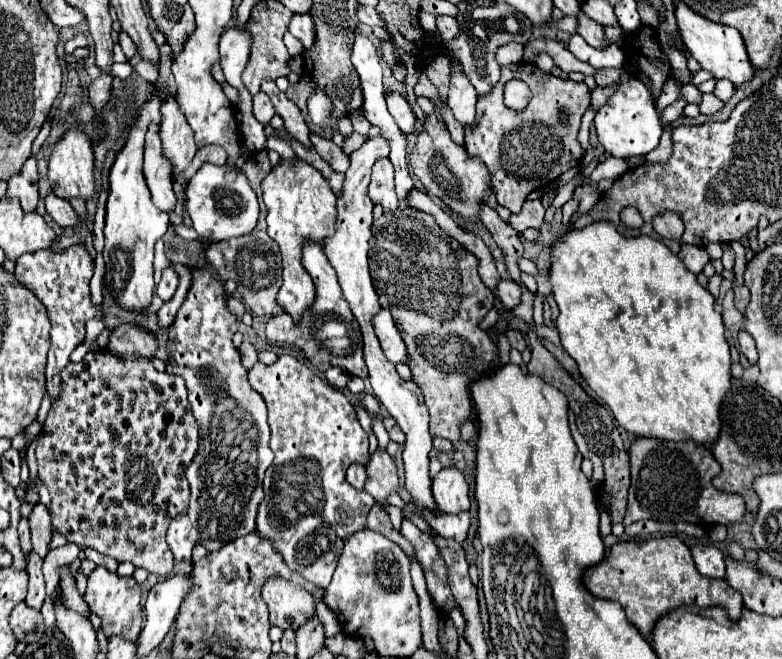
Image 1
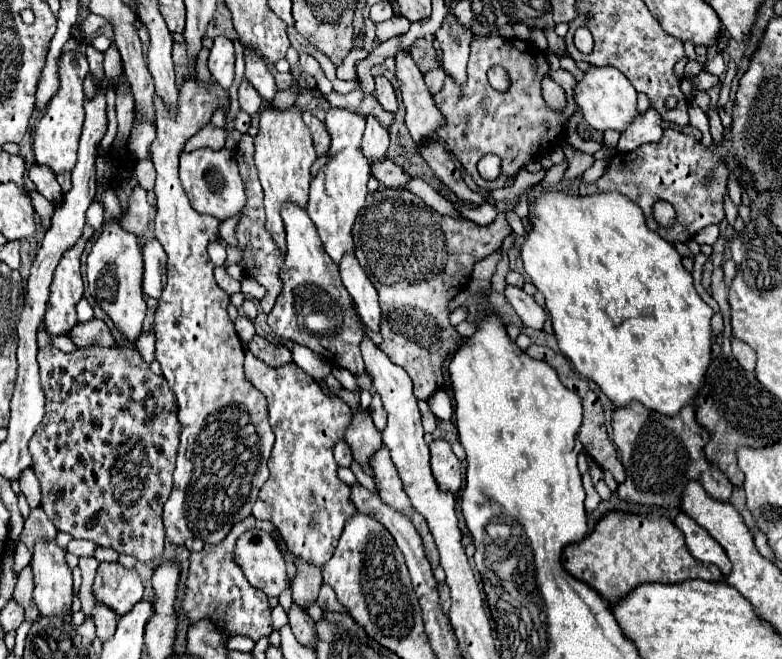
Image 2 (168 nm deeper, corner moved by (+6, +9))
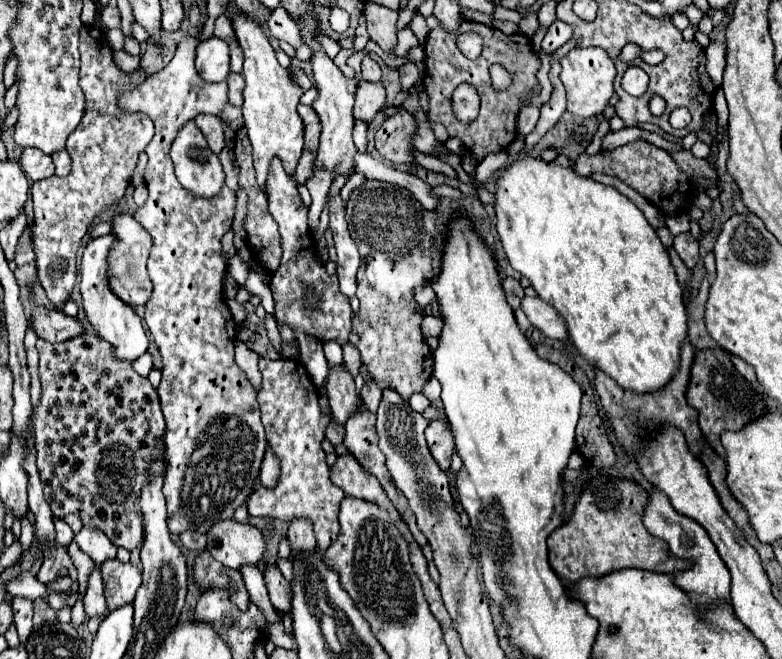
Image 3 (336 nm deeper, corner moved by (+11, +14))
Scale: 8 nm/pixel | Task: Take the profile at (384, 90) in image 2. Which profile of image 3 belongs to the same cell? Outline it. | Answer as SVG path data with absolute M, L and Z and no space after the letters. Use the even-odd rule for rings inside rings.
M364 56L360 78L362 78L362 80L368 80L368 82L378 82L378 80L380 80L380 76L382 76L380 66L378 66L370 56Z

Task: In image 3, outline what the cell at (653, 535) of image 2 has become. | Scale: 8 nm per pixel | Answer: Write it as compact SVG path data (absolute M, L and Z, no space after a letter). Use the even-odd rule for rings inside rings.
M610 474L590 476L582 486L572 516L548 536L548 562L558 578L574 584L580 578L598 578L620 568L640 568L662 574L690 568L690 562L676 560L668 552L668 544L644 528L642 508L646 498L648 494L638 482Z

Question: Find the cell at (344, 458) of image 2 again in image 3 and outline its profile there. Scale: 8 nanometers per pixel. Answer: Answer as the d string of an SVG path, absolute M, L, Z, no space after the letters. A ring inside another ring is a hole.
M330 422L328 428L326 428L326 438L328 438L332 444L342 444L344 426L340 426L340 424L336 424L336 422Z

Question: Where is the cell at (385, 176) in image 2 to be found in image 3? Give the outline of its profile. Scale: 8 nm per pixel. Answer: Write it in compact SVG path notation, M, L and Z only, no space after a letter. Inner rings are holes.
M354 120L354 144L360 152L366 152L366 124L364 120Z

